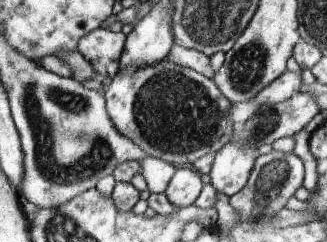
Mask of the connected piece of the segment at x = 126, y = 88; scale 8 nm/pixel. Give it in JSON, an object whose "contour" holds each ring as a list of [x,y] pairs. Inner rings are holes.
{"contour":[[[165,58],[149,67],[131,67],[118,70],[112,82],[103,91],[106,99],[106,110],[114,128],[126,138],[142,147],[150,157],[156,157],[177,168],[190,166],[194,160],[208,153],[216,154],[226,143],[233,123],[228,118],[230,102],[220,92],[212,79],[188,67],[183,67]]]}

